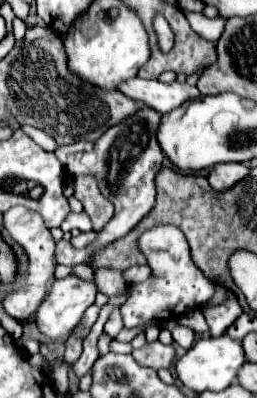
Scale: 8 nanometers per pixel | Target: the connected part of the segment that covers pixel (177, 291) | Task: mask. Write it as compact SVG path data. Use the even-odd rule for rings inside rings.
M156 226L152 230L146 230L138 244L148 260L148 266L152 268L152 276L146 282L134 284L130 288L128 300L120 306L126 328L142 328L152 320L166 322L180 318L186 312L200 308L214 296L214 282L210 282L196 268L190 258L188 242L184 234L176 230L176 226Z

